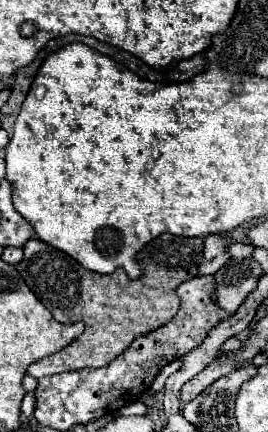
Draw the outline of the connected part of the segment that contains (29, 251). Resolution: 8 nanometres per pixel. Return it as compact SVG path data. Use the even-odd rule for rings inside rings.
M169 232L161 234L137 254L137 262L143 270L137 280L131 280L121 268L117 268L113 274L97 274L85 270L71 256L51 248L39 238L31 238L23 246L23 252L25 258L17 264L17 270L23 276L25 284L33 290L33 294L49 308L53 318L63 324L71 324L77 320L85 322L85 330L75 342L51 356L41 358L39 362L33 362L27 368L29 376L41 378L79 368L105 366L113 358L117 358L137 336L167 324L179 310L175 288L181 282L197 276L197 268L203 260L203 240L181 238ZM101 278L107 282L99 284Z

